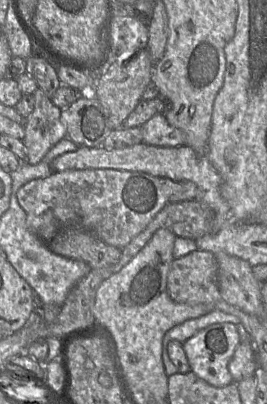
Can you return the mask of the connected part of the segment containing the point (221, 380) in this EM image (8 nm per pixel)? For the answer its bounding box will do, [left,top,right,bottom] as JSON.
[183,323,241,388]

